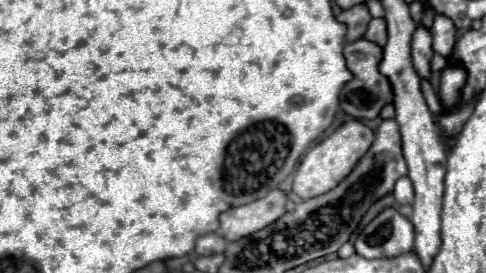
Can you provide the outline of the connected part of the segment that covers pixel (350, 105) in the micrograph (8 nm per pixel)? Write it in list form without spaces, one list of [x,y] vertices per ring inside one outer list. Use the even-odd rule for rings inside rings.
[[[361,38],[357,42],[351,42],[351,44],[345,44],[345,50],[343,50],[343,56],[347,60],[347,68],[349,72],[353,74],[353,80],[349,80],[343,90],[341,90],[341,108],[351,114],[353,118],[365,118],[365,120],[373,120],[375,116],[379,116],[381,108],[393,100],[393,94],[391,94],[391,86],[387,82],[387,78],[383,74],[379,74],[377,66],[381,62],[381,54],[383,50]]]

